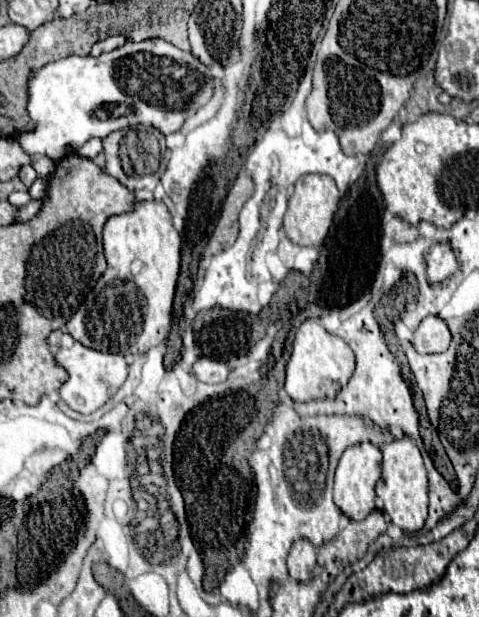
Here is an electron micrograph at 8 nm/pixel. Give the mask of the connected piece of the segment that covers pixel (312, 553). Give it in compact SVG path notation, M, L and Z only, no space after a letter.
M308 540L294 542L288 556L288 574L292 580L308 580L312 576L312 568L316 568L316 550Z

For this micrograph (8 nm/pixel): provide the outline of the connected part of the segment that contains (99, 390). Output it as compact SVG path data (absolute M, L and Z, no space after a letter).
M74 342L72 348L60 348L56 352L56 362L68 370L68 380L62 384L60 396L72 410L80 414L92 414L102 408L128 378L128 364L122 354L98 352L82 346L80 342Z

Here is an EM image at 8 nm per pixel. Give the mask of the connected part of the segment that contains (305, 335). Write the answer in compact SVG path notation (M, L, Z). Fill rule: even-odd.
M306 320L294 338L292 356L286 364L286 394L294 402L308 402L318 398L332 398L348 380L352 378L352 372L356 370L356 356L350 350L350 346L338 338L328 334L316 320Z

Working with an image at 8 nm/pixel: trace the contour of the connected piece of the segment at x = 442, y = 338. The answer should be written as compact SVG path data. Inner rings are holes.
M426 316L416 330L412 344L420 354L434 354L434 352L448 350L450 340L452 340L452 334L446 322L438 316Z

